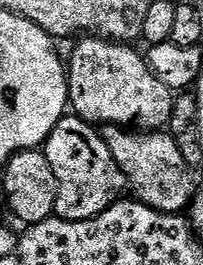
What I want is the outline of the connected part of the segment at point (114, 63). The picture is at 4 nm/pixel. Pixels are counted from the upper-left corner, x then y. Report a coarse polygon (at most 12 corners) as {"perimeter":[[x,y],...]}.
{"perimeter":[[85,36],[69,105],[90,124],[168,127],[174,91],[129,44]]}

